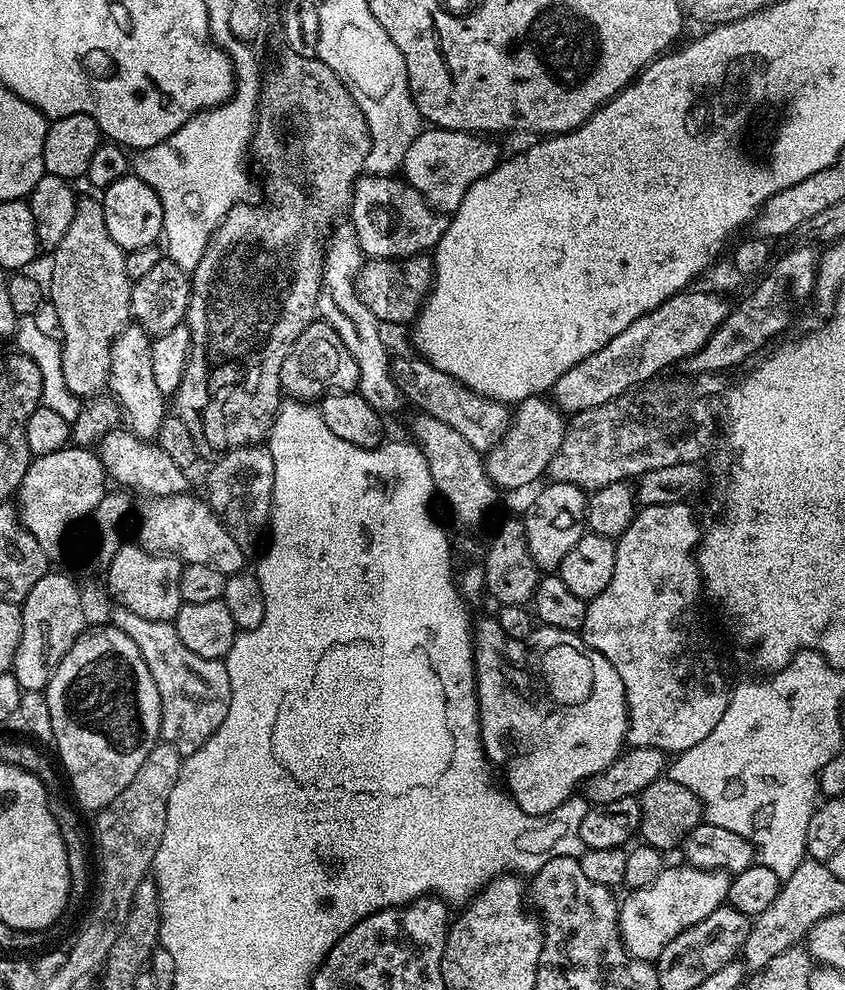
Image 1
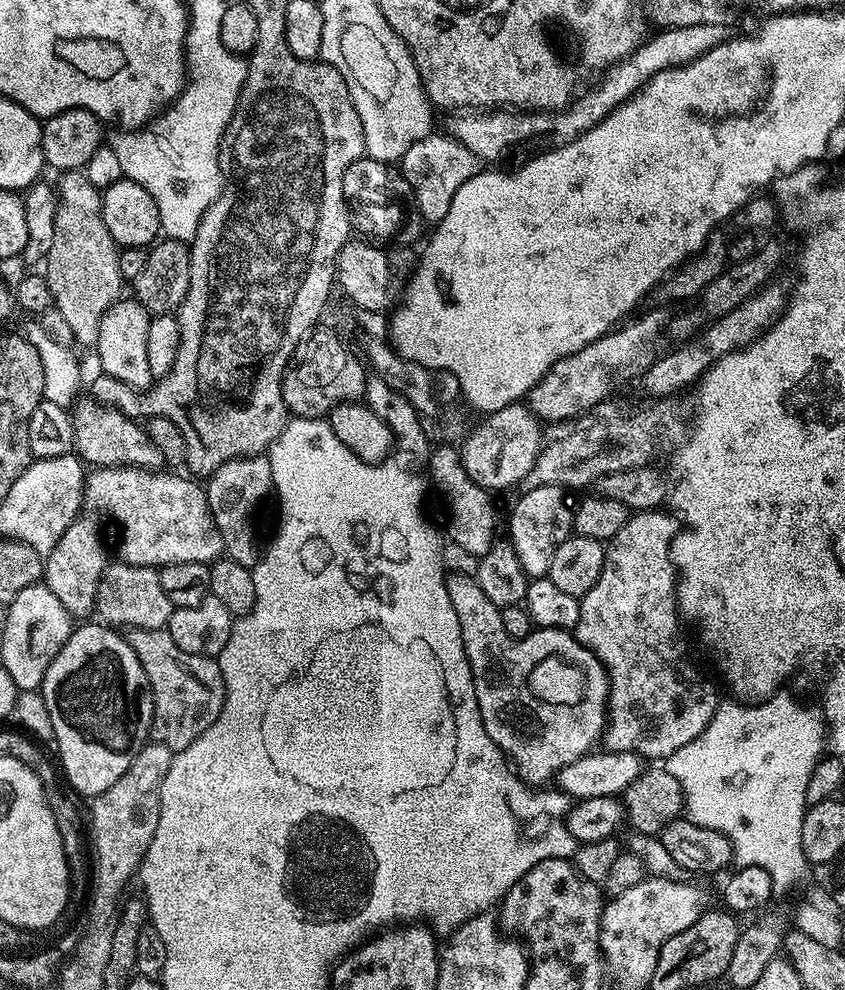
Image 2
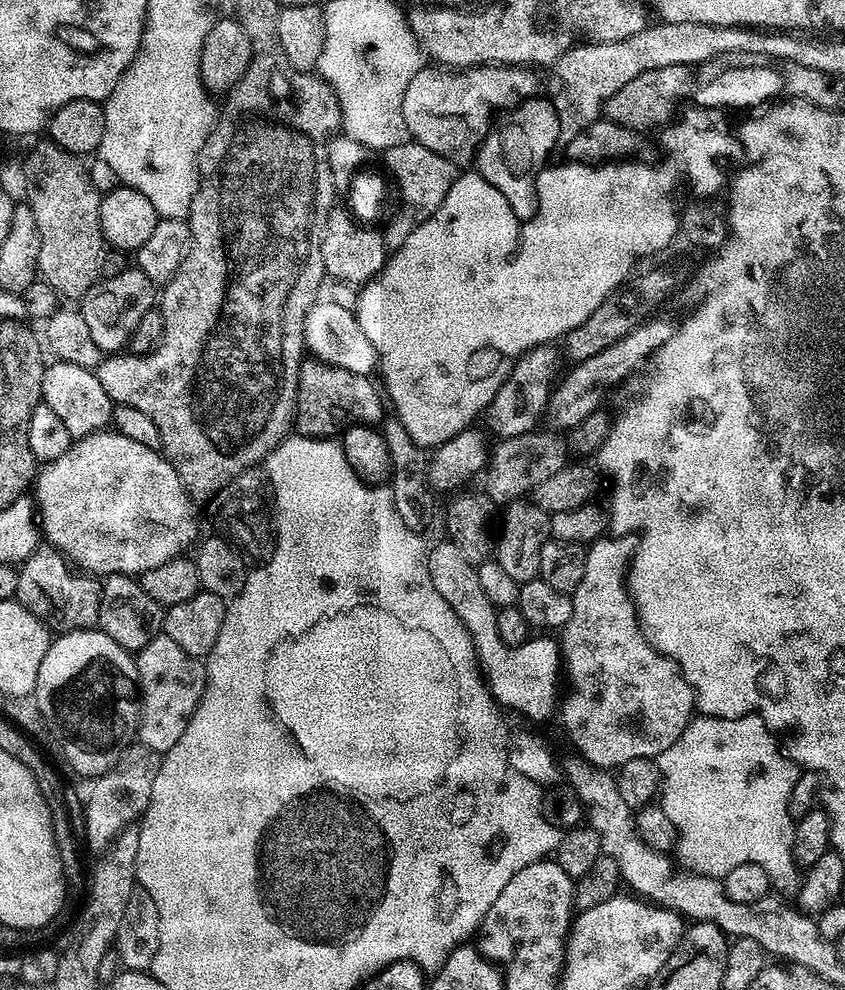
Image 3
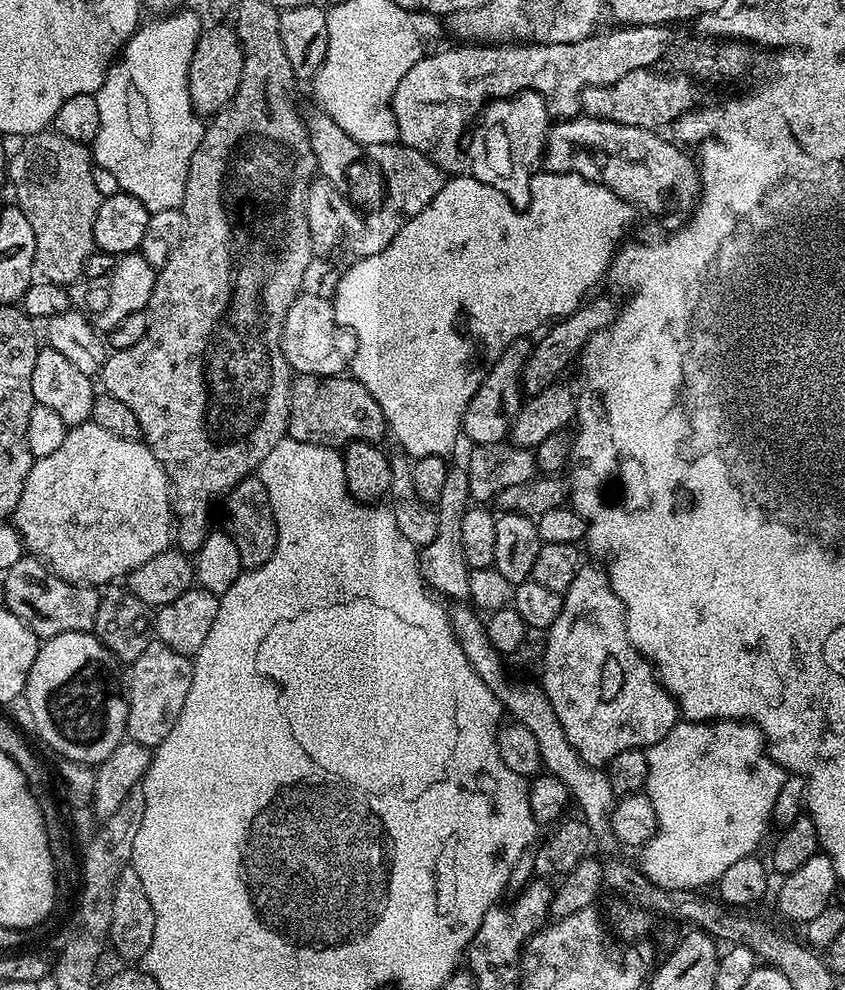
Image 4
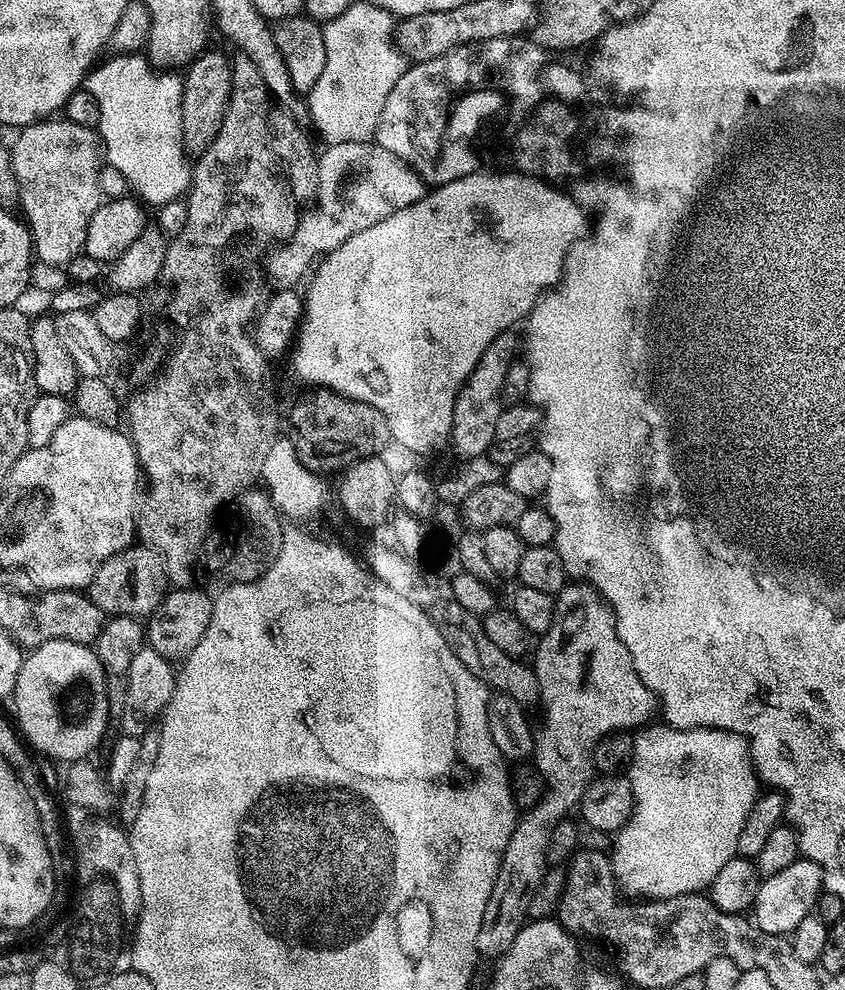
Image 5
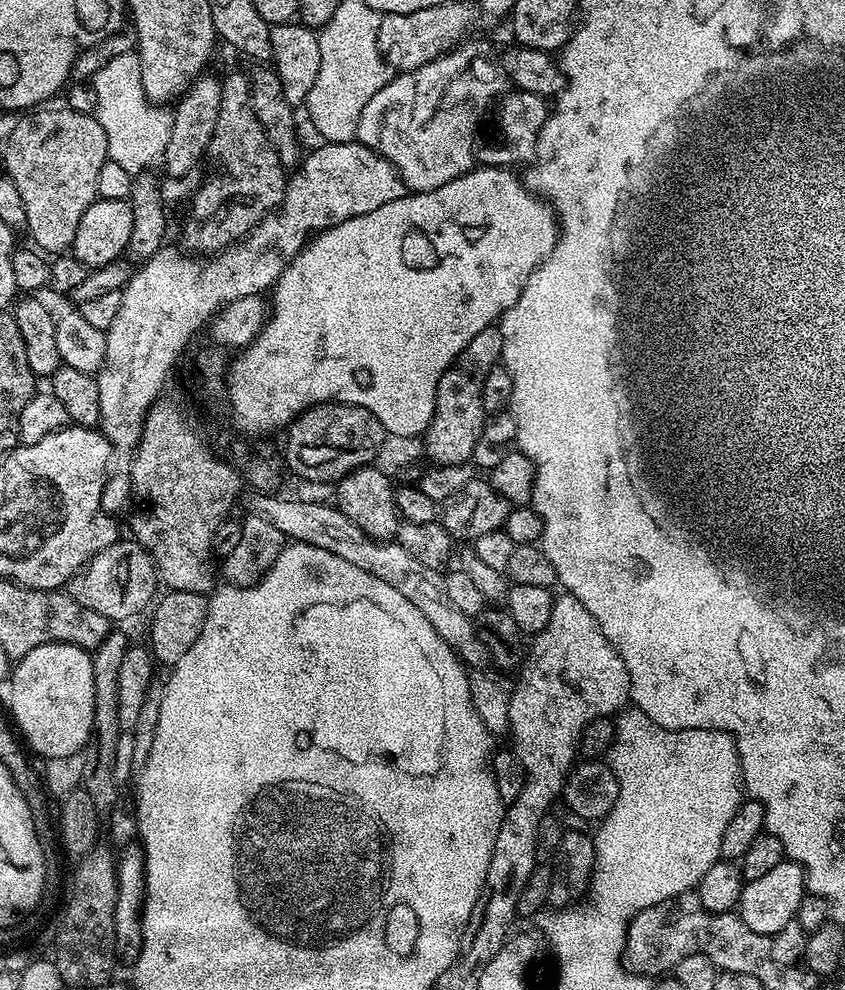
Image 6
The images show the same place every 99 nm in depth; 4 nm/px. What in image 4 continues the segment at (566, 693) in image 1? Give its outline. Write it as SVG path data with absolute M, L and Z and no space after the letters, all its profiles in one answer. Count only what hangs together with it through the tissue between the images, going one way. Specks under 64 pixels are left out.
M449 467L446 483L442 486L442 494L438 501L438 515L440 517L438 534L434 538L434 542L430 542L423 548L422 564L426 569L424 582L429 589L435 590L441 597L450 596L454 602L467 601L472 595L470 571L466 570L462 554L462 518L469 507L468 473L463 467Z

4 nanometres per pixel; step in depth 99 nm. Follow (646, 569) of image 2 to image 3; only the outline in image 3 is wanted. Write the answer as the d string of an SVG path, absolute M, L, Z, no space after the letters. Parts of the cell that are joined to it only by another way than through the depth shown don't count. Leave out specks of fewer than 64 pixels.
M605 534L587 545L586 571L582 573L582 582L570 594L570 622L566 622L558 636L566 676L572 679L572 693L563 699L558 720L560 716L573 746L580 748L588 759L585 761L591 767L605 770L615 770L630 762L630 758L653 759L662 750L674 746L697 711L695 688L686 682L680 667L644 637L640 617L636 615L636 603L628 588L628 569L632 567L637 543L637 537L632 534Z

